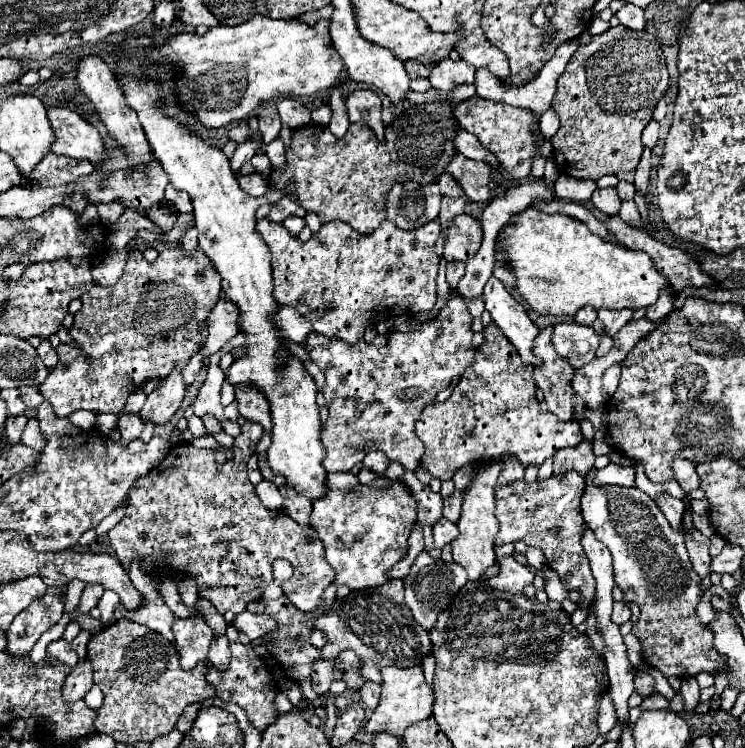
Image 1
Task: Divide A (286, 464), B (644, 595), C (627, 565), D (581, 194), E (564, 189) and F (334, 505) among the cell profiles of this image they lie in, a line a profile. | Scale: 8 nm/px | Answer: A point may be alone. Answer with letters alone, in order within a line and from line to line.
A
B C
D E
F

